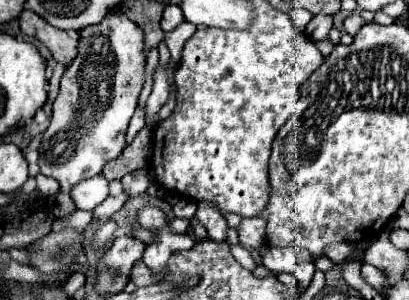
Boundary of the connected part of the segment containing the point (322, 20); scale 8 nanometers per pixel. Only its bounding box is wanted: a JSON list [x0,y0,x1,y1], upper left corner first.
[304,17,332,41]

